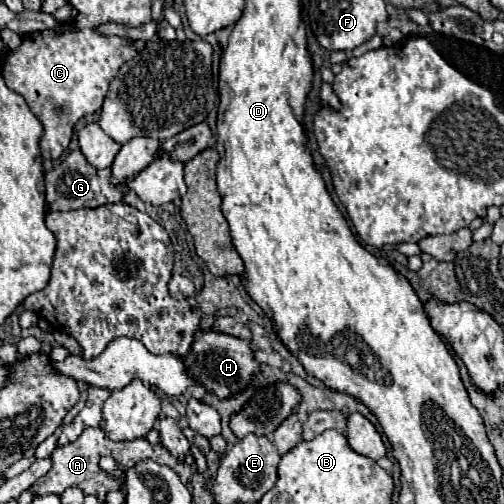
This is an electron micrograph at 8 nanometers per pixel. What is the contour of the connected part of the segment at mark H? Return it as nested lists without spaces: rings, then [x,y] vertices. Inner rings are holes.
[[[202,332],[194,344],[192,344],[192,352],[186,354],[186,368],[190,372],[190,376],[204,386],[206,390],[214,392],[218,398],[228,398],[240,390],[244,390],[252,376],[258,372],[258,362],[252,356],[252,348],[250,342],[228,336],[228,334],[220,334],[220,332]]]

